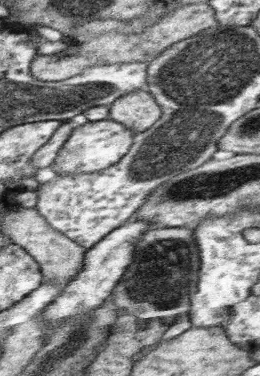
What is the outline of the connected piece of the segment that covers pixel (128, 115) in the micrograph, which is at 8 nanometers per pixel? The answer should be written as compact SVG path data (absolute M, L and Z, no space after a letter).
M144 88L120 96L109 105L109 118L131 127L136 133L151 129L162 115L154 95Z

